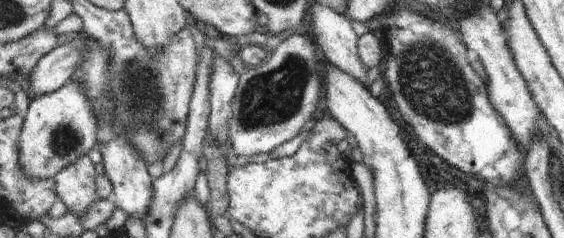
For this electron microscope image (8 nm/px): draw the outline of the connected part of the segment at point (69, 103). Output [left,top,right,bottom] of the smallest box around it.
[19,81,97,180]

